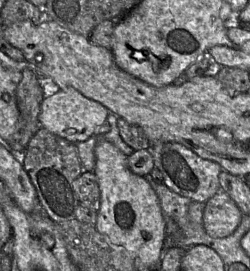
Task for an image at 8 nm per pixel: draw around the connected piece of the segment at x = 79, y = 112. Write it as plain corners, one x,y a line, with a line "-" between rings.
74,88
60,90
44,97
38,117
40,127
74,144
84,142
94,136
96,130
107,121
109,110
97,101
85,97

